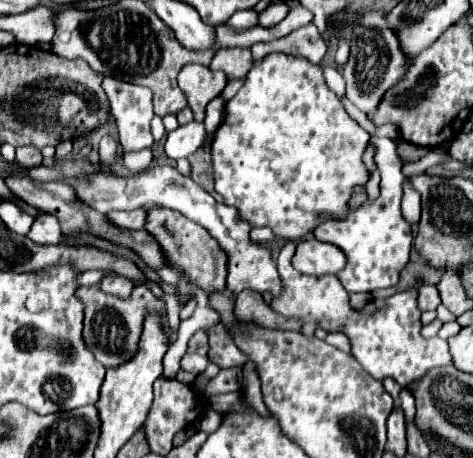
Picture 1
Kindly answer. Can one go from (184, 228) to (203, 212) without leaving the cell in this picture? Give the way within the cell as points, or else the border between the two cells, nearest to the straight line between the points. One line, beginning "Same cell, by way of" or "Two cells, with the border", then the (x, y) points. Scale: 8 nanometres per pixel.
Two cells, with the border (148, 207), (154, 205), (179, 211), (185, 217), (205, 227), (215, 239), (218, 239), (221, 247), (224, 248), (228, 255), (226, 286)

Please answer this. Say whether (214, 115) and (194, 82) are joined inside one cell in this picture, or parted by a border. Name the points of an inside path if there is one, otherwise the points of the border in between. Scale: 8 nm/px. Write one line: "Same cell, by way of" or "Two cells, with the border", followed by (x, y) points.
Two cells, with the border (203, 122), (206, 115), (207, 105), (213, 99), (216, 99), (218, 96), (220, 96)

